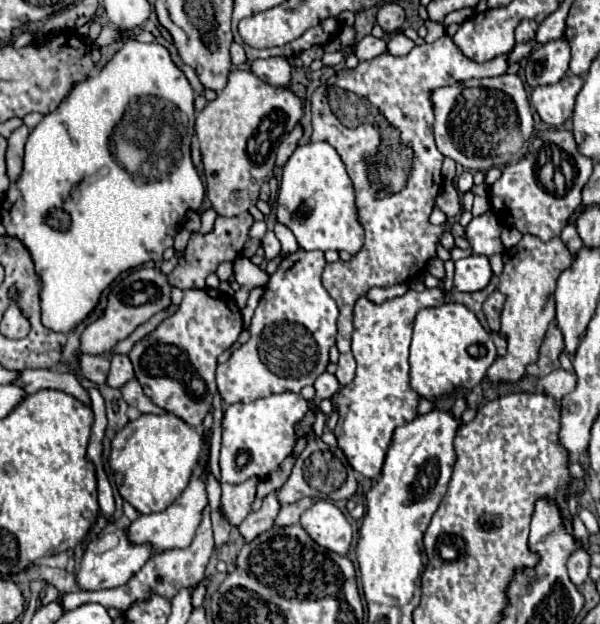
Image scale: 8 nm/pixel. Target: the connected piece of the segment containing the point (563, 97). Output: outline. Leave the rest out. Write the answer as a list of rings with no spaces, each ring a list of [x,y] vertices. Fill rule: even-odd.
[[[566,74],[560,82],[550,86],[538,86],[532,92],[532,104],[536,112],[540,114],[542,122],[560,126],[572,116],[576,94],[580,92],[580,86],[584,80],[576,74]]]

